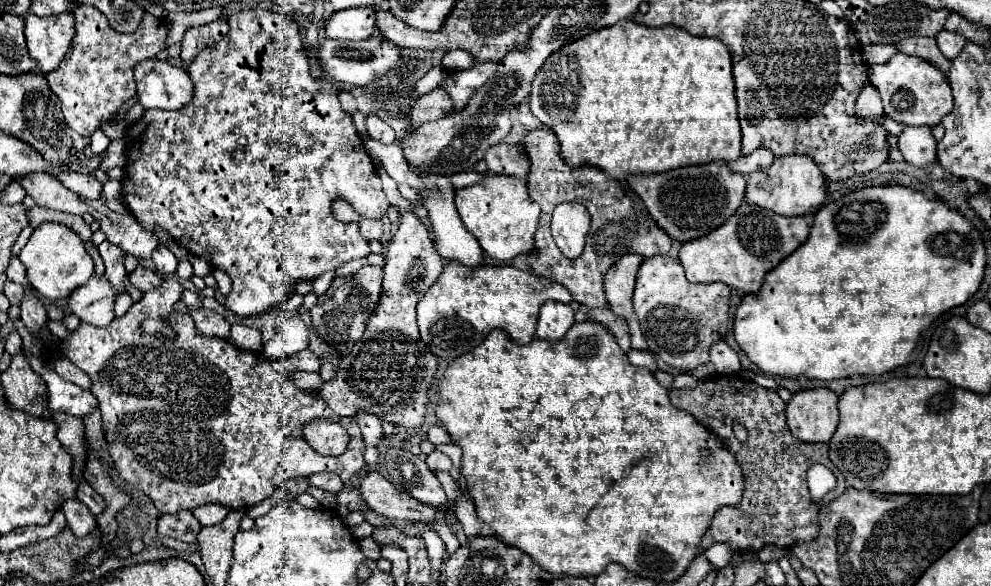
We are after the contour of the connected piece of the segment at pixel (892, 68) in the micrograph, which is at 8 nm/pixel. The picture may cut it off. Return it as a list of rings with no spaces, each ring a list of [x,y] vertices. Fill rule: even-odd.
[[[896,53],[888,63],[870,67],[870,83],[872,87],[878,89],[882,97],[884,115],[904,125],[936,127],[942,121],[942,117],[950,113],[954,105],[952,89],[946,75],[932,63],[922,61],[920,57],[908,57],[904,53]]]

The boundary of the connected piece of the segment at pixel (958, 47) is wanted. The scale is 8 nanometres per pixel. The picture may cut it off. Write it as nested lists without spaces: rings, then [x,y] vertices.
[[[944,29],[936,35],[936,41],[938,41],[938,47],[944,53],[944,57],[950,61],[956,59],[962,53],[962,47],[966,45],[966,39],[960,33],[950,33]]]

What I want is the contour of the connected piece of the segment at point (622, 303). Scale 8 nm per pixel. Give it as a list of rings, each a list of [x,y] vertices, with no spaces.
[[[624,255],[620,261],[616,261],[610,271],[606,273],[604,279],[604,291],[610,303],[610,309],[624,317],[628,327],[630,327],[630,339],[632,339],[632,349],[638,351],[648,351],[648,345],[644,341],[644,335],[640,331],[640,323],[634,315],[632,307],[632,293],[634,293],[634,279],[638,273],[638,267],[642,263],[642,255]]]

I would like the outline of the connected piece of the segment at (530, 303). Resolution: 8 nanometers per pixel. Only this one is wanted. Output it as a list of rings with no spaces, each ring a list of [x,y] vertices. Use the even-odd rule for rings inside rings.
[[[446,263],[440,277],[432,283],[432,287],[418,301],[418,327],[420,327],[422,341],[440,359],[456,359],[464,353],[470,353],[474,347],[478,347],[486,339],[486,335],[492,329],[502,329],[502,331],[506,331],[506,335],[510,335],[510,339],[514,343],[526,345],[534,339],[538,311],[540,311],[542,303],[546,303],[550,299],[564,301],[564,303],[574,301],[570,291],[566,291],[566,287],[550,281],[548,277],[540,277],[534,271],[520,271],[514,267],[492,267],[492,265],[482,265],[476,269],[470,269],[470,267],[464,267],[458,263]]]

